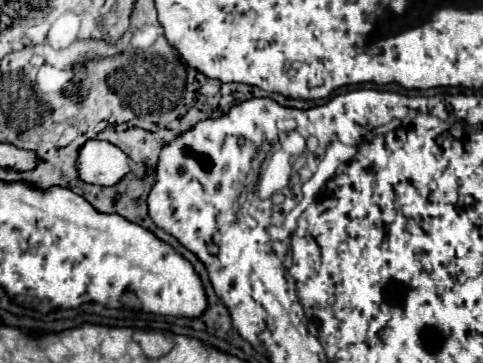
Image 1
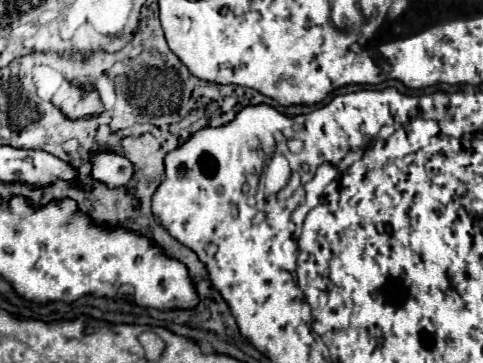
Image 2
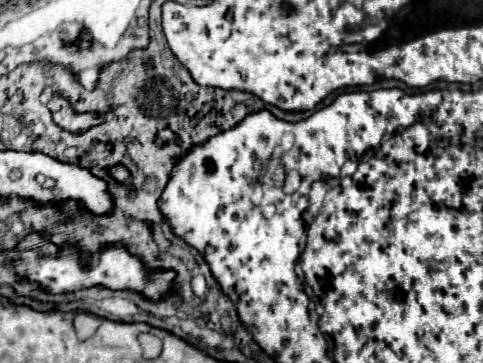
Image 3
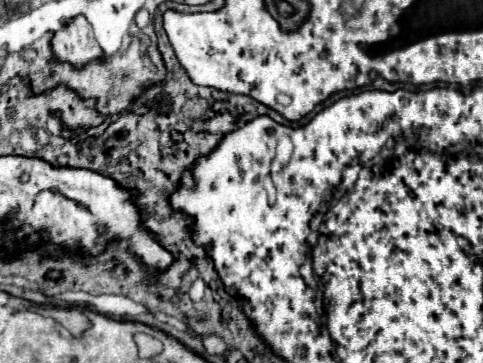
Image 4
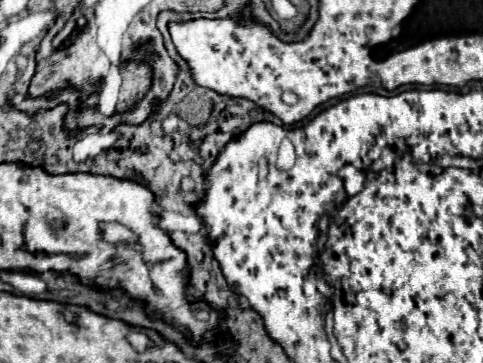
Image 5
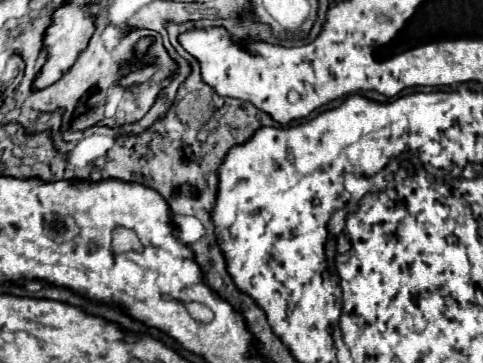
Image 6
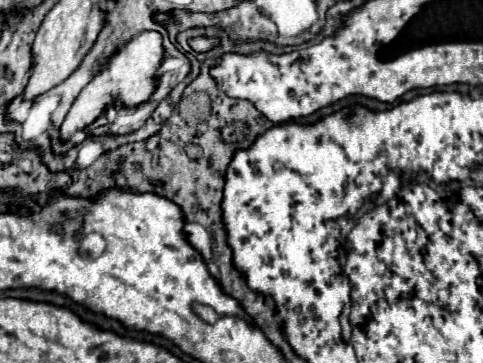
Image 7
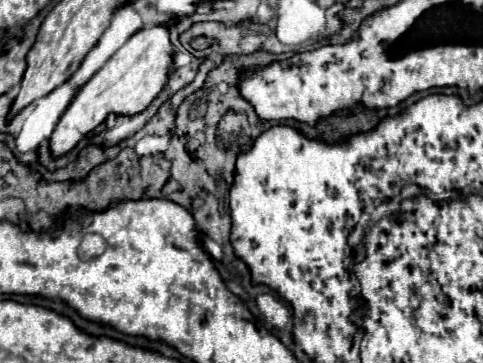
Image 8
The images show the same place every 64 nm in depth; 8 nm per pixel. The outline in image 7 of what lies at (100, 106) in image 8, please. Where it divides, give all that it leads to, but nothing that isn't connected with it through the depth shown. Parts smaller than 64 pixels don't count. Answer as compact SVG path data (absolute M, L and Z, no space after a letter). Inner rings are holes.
M156 30L136 34L130 42L126 42L122 46L122 50L118 50L108 60L106 68L100 70L92 78L92 82L78 94L78 98L74 100L70 112L66 114L66 118L58 130L60 140L68 142L76 132L84 130L88 124L92 124L100 114L104 114L116 102L122 102L122 106L126 106L126 108L134 108L134 106L148 102L158 86L158 68L162 62L164 62L162 34Z

